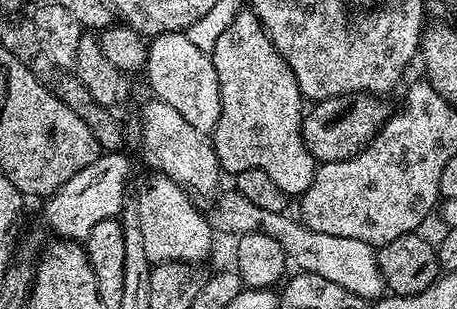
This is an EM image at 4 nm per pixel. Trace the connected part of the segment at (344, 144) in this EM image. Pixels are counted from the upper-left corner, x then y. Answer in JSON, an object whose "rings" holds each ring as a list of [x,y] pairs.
{"rings":[[[340,95],[330,99],[319,99],[313,107],[304,112],[301,120],[301,140],[307,147],[307,153],[318,164],[334,163],[355,157],[363,150],[389,118],[391,107],[384,98],[376,95]]]}

